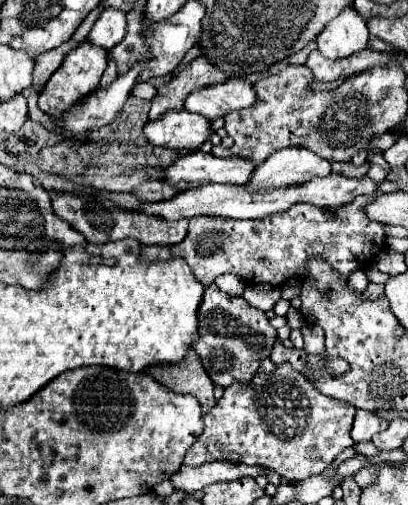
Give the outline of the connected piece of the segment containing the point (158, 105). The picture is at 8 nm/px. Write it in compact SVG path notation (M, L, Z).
M199 55L197 59L187 63L183 71L179 71L175 77L171 77L161 87L157 87L157 95L151 101L149 119L151 117L157 119L161 117L161 113L169 109L183 109L183 101L191 91L211 83L223 83L227 79L229 79L227 73L221 73L217 65L213 65L211 61L205 61L205 57Z

